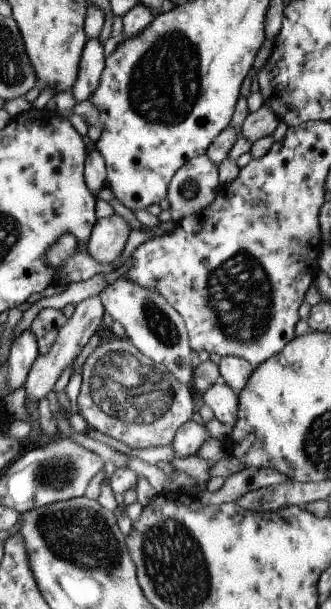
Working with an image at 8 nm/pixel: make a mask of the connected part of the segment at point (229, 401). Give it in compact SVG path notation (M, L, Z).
M213 384L209 386L201 395L204 404L211 408L214 418L231 427L236 420L236 407L238 396L236 396L229 386L224 384Z

